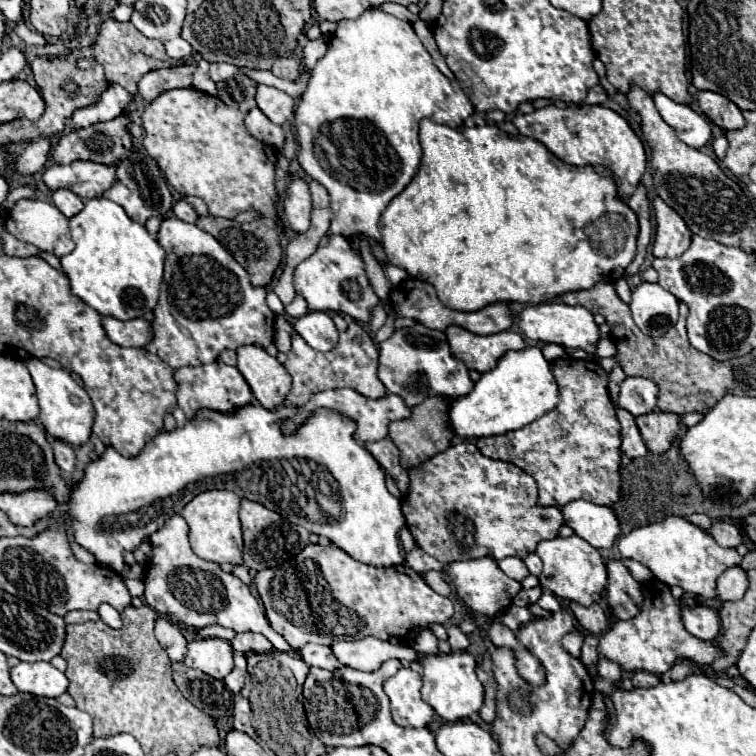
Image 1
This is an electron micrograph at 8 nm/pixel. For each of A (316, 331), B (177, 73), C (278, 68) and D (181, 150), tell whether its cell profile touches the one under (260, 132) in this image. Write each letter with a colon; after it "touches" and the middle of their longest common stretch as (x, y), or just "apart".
A: apart
B: apart
C: apart
D: touches (256, 138)

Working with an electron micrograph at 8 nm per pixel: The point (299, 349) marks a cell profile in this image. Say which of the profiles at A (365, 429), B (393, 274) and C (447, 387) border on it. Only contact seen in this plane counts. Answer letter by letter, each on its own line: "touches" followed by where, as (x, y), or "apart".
A: touches (344, 387)
B: apart
C: touches (377, 369)

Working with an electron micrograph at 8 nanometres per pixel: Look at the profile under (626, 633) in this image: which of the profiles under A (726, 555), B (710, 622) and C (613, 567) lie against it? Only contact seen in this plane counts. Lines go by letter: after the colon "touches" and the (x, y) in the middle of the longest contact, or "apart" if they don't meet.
A: touches (663, 581)
B: touches (690, 632)
C: touches (632, 616)

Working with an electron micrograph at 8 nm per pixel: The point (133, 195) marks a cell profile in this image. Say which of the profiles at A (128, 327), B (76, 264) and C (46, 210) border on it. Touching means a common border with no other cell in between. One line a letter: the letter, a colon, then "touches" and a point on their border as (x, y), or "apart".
A: apart
B: touches (123, 210)
C: apart

